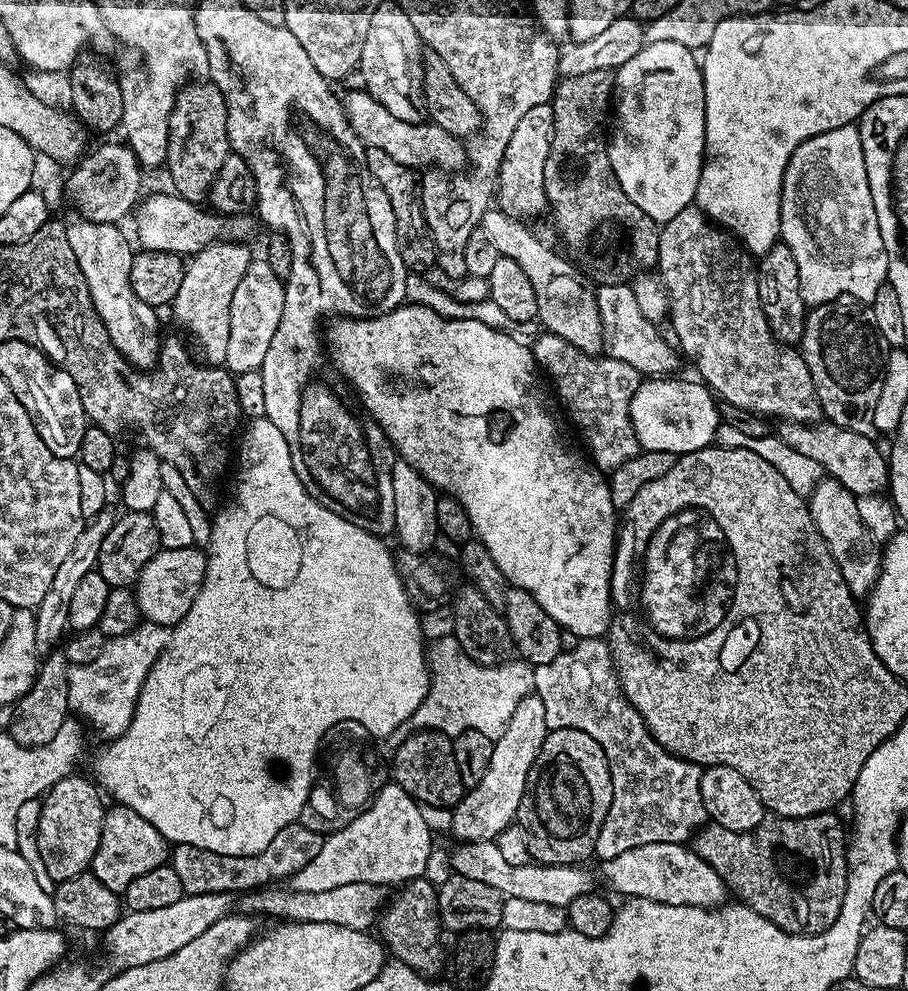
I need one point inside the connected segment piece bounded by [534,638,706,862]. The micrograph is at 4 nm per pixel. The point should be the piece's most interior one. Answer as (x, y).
(656, 797)

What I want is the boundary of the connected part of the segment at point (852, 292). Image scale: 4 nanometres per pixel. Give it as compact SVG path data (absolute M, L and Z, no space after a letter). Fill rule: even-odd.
M856 124L838 126L838 130L826 130L826 134L818 134L798 146L790 158L784 171L784 181L780 191L780 240L794 254L794 262L798 262L798 282L802 290L805 305L815 306L825 304L831 300L839 300L841 296L850 296L861 302L871 302L878 288L888 278L888 255L886 246L882 242L882 230L878 230L878 214L874 210L874 198L870 194L870 182L866 174L866 158L862 154L862 138Z

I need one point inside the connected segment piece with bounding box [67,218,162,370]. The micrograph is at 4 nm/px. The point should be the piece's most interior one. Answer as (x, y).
(103, 254)

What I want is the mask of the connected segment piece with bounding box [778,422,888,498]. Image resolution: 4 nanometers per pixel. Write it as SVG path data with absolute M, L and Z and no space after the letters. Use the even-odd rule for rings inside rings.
M831 422L819 423L781 423L778 435L786 445L806 454L821 464L823 471L831 479L838 481L846 490L850 490L858 498L872 496L875 492L888 488L888 461L885 453L880 453L877 442L871 436L863 436L854 430L840 428Z

